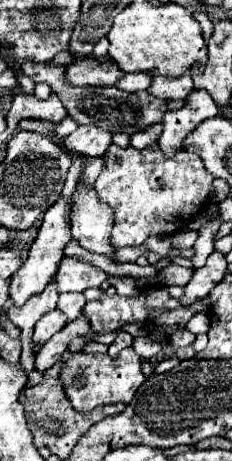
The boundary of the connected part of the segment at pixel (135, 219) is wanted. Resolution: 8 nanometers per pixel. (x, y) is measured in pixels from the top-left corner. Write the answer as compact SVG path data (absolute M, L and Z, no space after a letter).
M110 145L106 151L106 169L96 179L96 195L102 203L108 203L114 209L114 229L112 229L112 245L114 247L138 247L152 235L172 235L182 231L196 215L200 215L210 201L214 177L208 175L204 161L188 151L176 151L172 157L162 155L158 145L148 149L134 147L118 147Z

